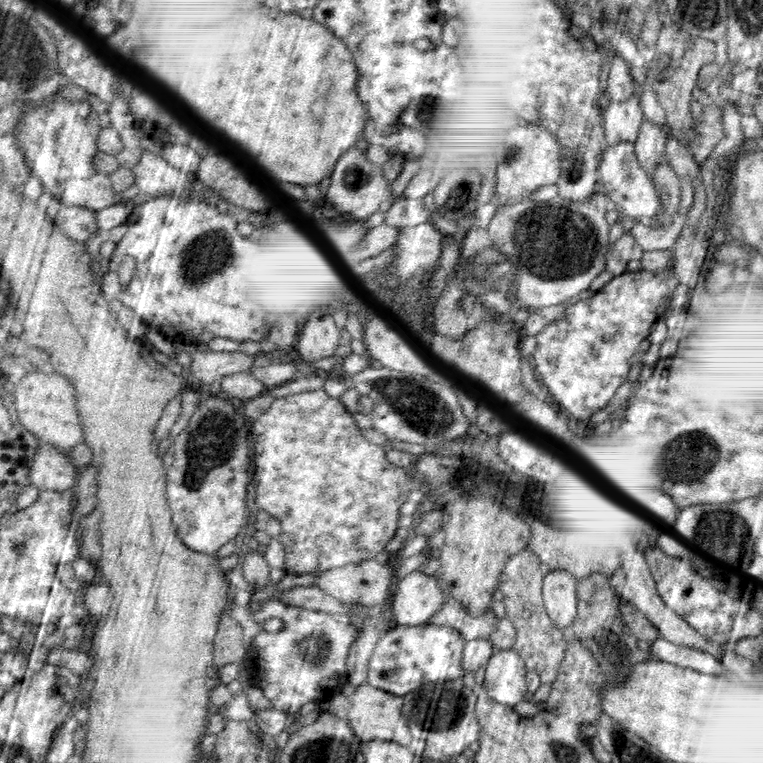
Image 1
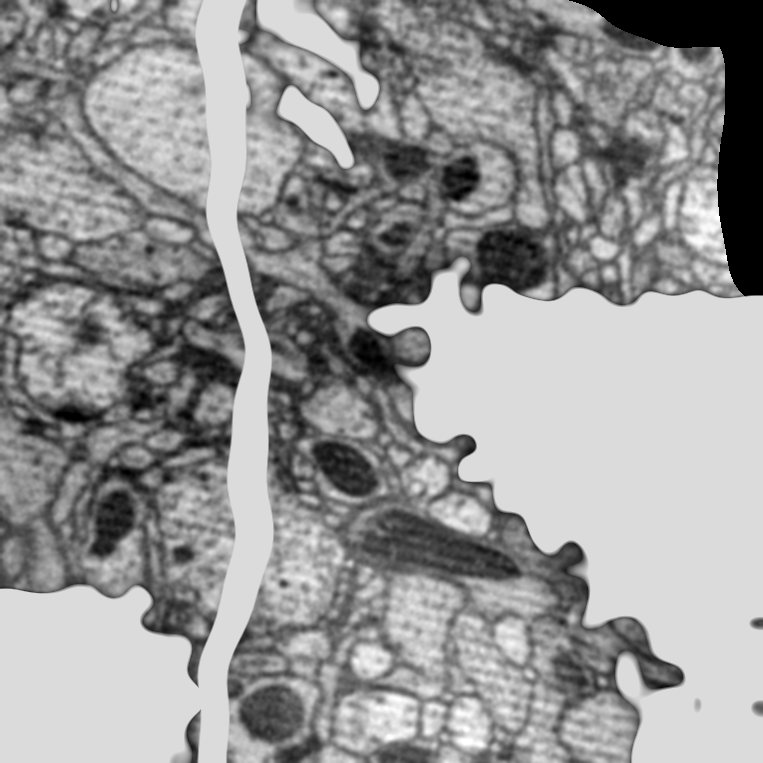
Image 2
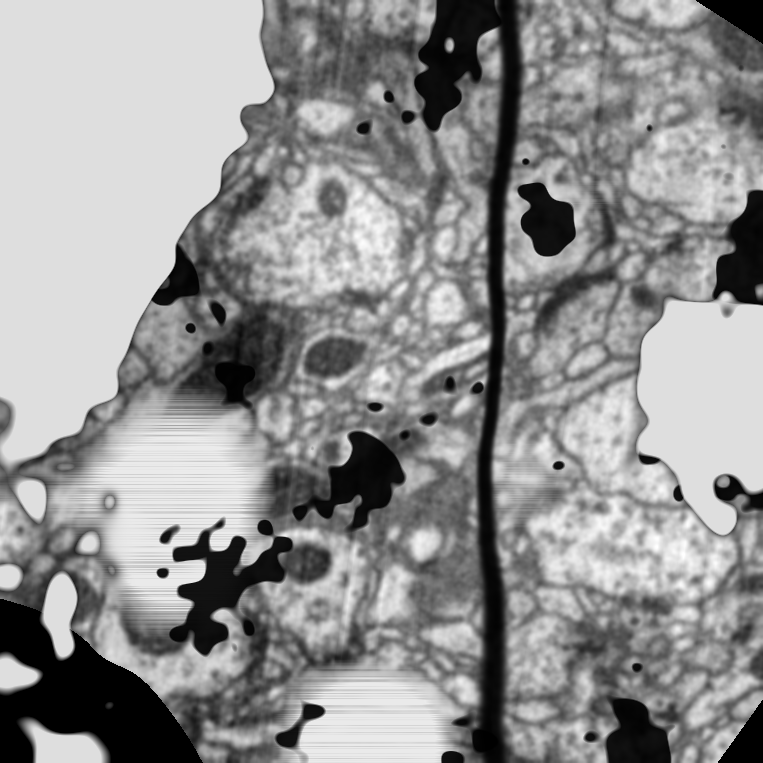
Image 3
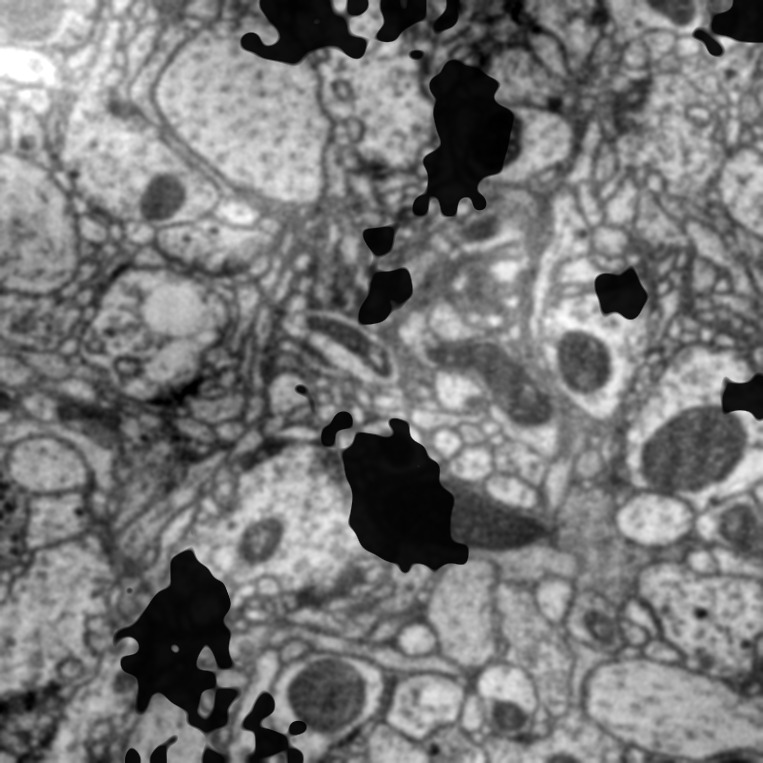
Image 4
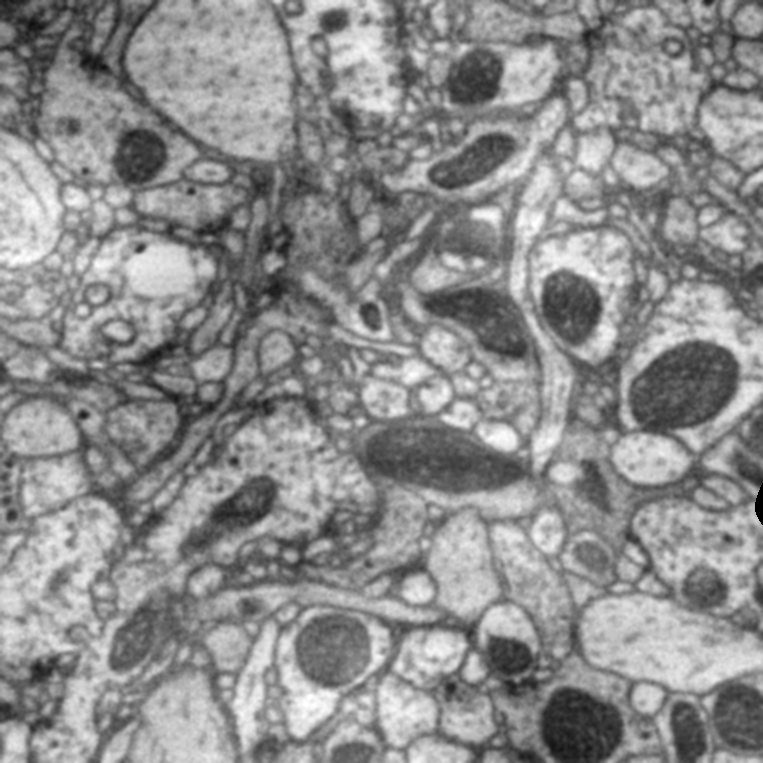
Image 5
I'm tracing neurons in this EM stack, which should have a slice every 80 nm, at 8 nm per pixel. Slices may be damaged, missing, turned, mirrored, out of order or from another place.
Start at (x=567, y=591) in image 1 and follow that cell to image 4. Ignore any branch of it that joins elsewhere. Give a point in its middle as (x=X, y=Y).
(x=555, y=596)

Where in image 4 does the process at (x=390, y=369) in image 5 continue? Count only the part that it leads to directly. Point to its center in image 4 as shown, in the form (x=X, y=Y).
(x=428, y=421)

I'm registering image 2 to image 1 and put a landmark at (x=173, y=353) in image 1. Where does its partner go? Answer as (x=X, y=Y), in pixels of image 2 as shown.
(x=68, y=429)

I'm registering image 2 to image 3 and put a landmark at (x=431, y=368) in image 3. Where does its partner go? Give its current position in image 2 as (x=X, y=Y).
(x=301, y=383)

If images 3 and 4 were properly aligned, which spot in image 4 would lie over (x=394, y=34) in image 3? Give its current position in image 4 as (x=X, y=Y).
(x=96, y=580)

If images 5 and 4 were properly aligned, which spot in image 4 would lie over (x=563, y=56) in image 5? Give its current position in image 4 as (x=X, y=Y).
(x=589, y=117)

